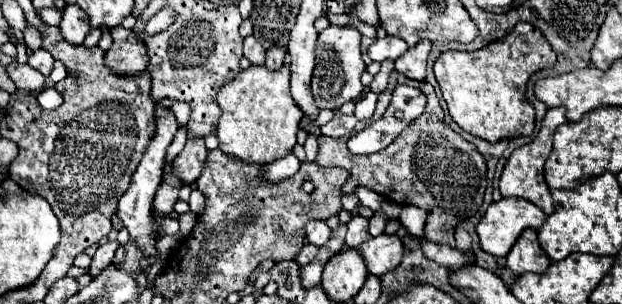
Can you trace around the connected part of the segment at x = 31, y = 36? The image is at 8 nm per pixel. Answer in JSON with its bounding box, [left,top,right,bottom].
[24,25,42,51]

